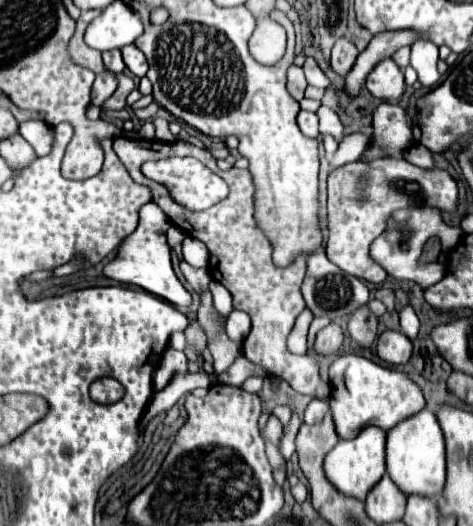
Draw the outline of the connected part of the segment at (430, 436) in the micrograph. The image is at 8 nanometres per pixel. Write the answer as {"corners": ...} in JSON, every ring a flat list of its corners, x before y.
{"corners":[[430,409,404,419,388,431,386,437,386,471,390,479,406,493,440,495,446,485,446,443,442,427]]}

